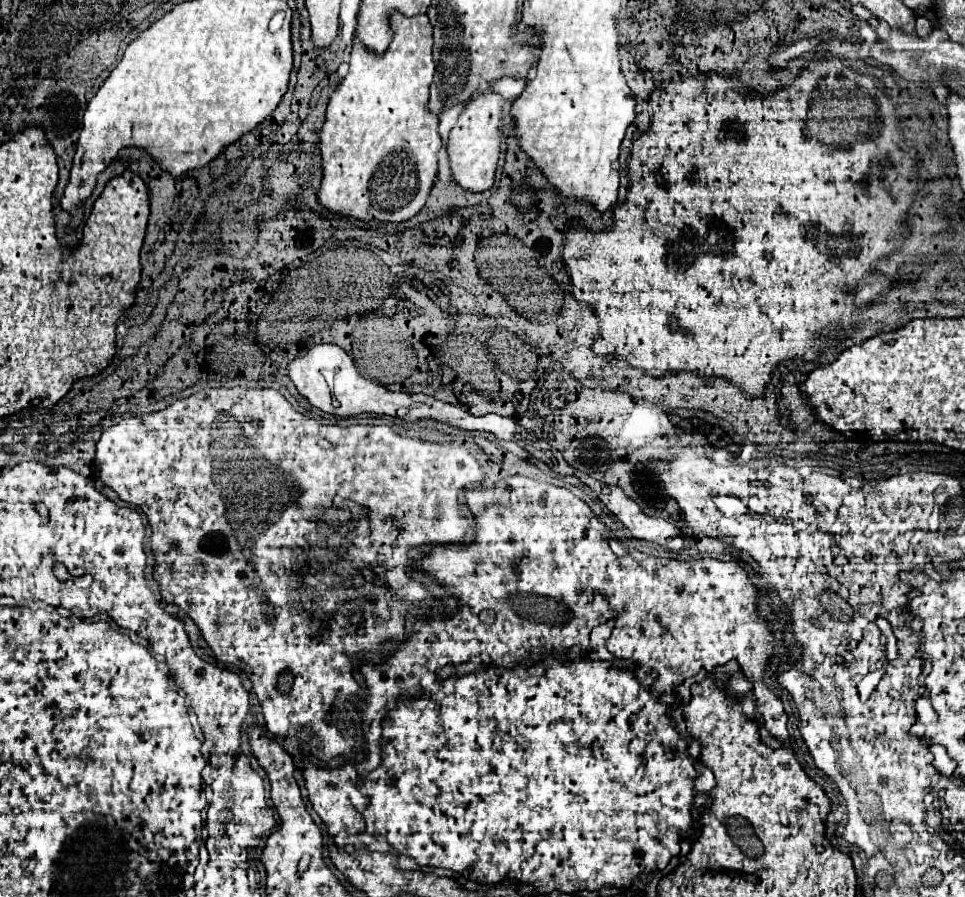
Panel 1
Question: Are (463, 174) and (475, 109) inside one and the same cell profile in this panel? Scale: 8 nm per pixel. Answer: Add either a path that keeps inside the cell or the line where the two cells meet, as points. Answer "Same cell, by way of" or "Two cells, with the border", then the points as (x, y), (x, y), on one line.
Same cell, by way of (469, 140)

